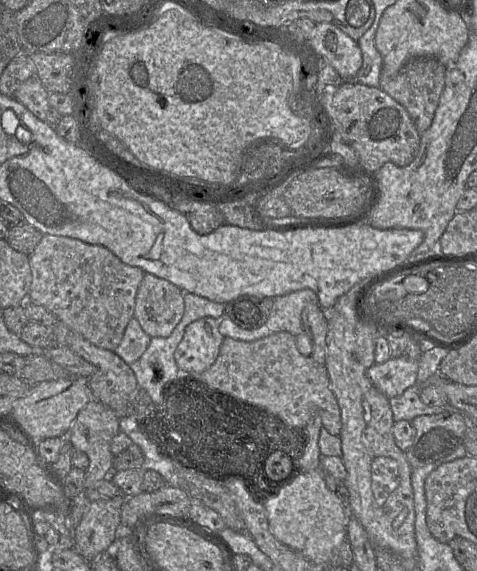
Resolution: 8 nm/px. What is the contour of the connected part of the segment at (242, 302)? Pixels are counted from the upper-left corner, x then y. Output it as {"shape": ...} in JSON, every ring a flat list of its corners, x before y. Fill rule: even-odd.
{"shape":[[240,296,225,303,225,316,241,328,253,330,266,323,273,304,272,297]]}

